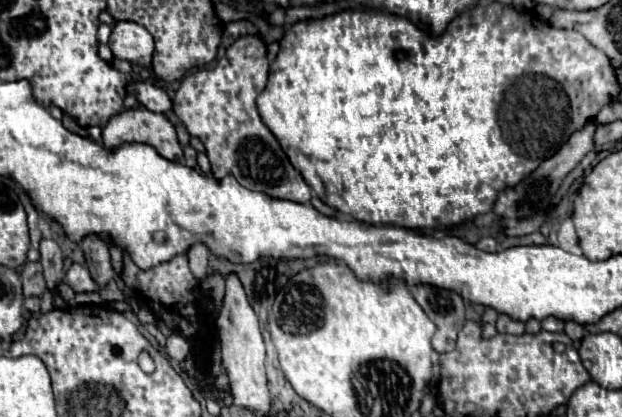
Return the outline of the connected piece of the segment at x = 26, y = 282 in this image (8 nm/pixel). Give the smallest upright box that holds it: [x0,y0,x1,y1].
[20,262,47,297]

